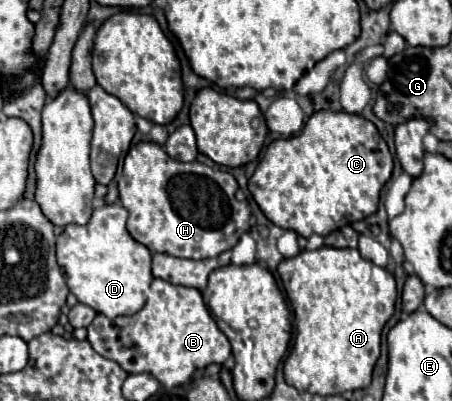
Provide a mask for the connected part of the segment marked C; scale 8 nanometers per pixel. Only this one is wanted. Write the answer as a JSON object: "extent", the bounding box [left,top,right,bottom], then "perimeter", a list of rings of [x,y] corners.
{"extent":[248,109,392,237],"perimeter":[[[324,109],[316,111],[298,135],[290,139],[278,139],[268,145],[254,175],[248,181],[248,189],[256,199],[258,207],[274,225],[282,229],[292,229],[302,237],[310,237],[312,233],[326,237],[328,233],[348,223],[372,215],[378,207],[380,191],[390,179],[390,175],[392,155],[376,125],[360,115]]]}

